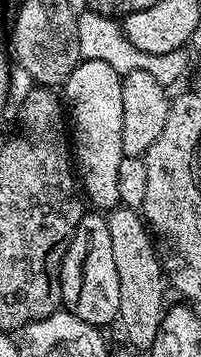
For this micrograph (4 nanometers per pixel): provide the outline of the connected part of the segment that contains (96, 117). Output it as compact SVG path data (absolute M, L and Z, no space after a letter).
M82 59L70 73L63 88L63 99L67 104L67 119L71 124L71 155L75 160L75 175L79 180L84 198L94 203L96 210L109 213L121 202L119 197L119 161L123 141L123 76L104 61Z

